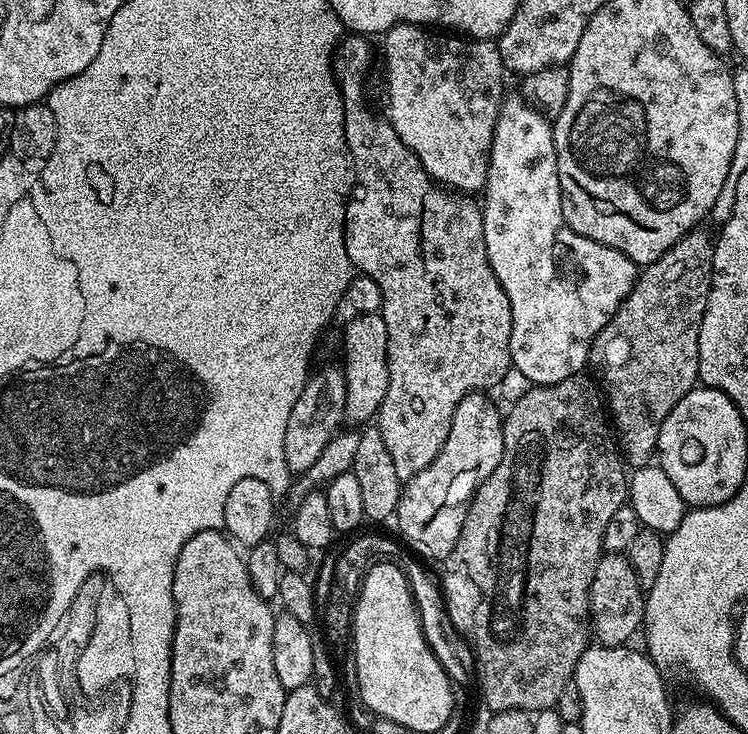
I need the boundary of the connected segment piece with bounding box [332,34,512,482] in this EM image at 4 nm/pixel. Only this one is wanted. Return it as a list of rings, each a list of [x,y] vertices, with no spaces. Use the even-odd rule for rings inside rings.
[[[360,34],[345,35],[332,54],[332,73],[336,75],[340,97],[344,100],[346,146],[350,157],[350,168],[354,173],[354,183],[350,188],[348,209],[344,219],[344,245],[353,269],[357,273],[374,278],[374,282],[378,282],[378,290],[382,290],[384,301],[379,314],[386,322],[386,334],[388,335],[388,385],[386,386],[386,398],[382,398],[382,406],[378,413],[378,427],[382,434],[382,442],[386,442],[386,450],[390,450],[394,471],[398,473],[400,481],[406,482],[410,478],[414,478],[414,474],[418,474],[418,470],[426,470],[426,466],[430,466],[430,462],[434,462],[434,458],[438,458],[438,450],[442,450],[442,446],[446,442],[446,434],[450,434],[450,426],[458,402],[462,402],[462,398],[469,392],[495,389],[499,385],[500,379],[512,367],[512,355],[510,354],[512,311],[510,310],[510,298],[506,298],[506,290],[502,290],[502,286],[490,266],[490,258],[486,254],[484,214],[481,205],[477,201],[475,204],[472,201],[475,199],[471,195],[449,190],[430,179],[424,172],[422,162],[418,162],[414,153],[400,141],[398,134],[392,129],[391,123],[384,118],[379,120],[368,109],[368,104],[364,101],[364,79],[367,78],[368,71],[372,68],[372,48],[364,40],[367,39]]]

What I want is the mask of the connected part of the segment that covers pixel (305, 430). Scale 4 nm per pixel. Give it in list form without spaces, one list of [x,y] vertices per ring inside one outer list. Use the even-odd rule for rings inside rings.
[[[339,367],[324,368],[321,372],[313,371],[309,375],[302,394],[298,394],[298,402],[294,402],[294,410],[290,410],[290,419],[286,422],[286,443],[282,445],[282,450],[289,473],[302,474],[314,466],[318,454],[322,454],[326,448],[326,442],[330,442],[341,427],[340,420],[345,419],[345,406],[346,378]]]

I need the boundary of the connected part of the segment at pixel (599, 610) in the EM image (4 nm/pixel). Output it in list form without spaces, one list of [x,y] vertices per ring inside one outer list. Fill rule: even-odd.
[[[609,552],[600,557],[594,582],[590,586],[590,632],[597,645],[619,648],[627,645],[644,623],[645,589],[640,587],[638,574],[630,566],[627,555]]]

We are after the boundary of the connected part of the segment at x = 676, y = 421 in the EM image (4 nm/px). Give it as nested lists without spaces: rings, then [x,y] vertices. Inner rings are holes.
[[[697,386],[686,394],[686,398],[682,398],[682,402],[674,406],[674,410],[670,410],[666,422],[662,422],[662,430],[656,443],[658,463],[666,470],[670,482],[678,486],[685,505],[714,508],[717,504],[724,504],[732,499],[729,492],[704,492],[704,488],[720,488],[720,468],[716,468],[716,460],[712,460],[712,464],[704,464],[704,452],[712,452],[712,448],[720,444],[716,428],[708,432],[708,424],[720,424],[720,420],[716,420],[716,400],[727,397],[725,392],[716,396],[716,388]],[[708,400],[712,400],[712,408],[708,408]],[[708,416],[712,416],[712,420],[708,420]],[[688,468],[692,468],[692,472],[688,472]]]

